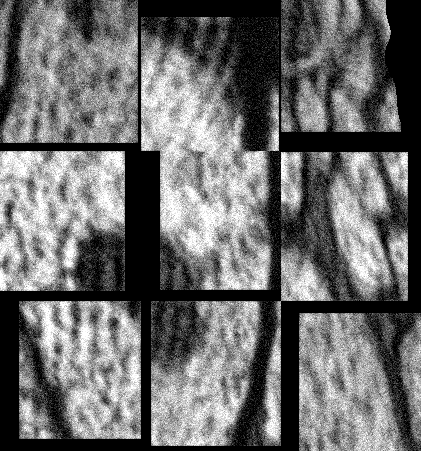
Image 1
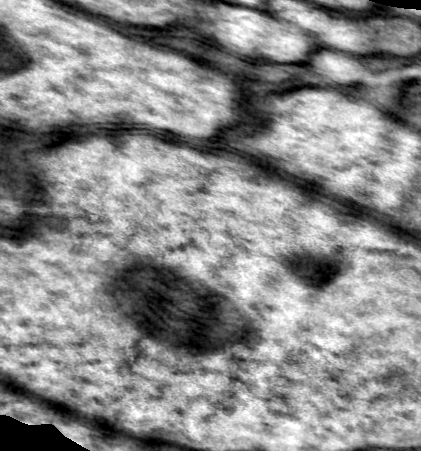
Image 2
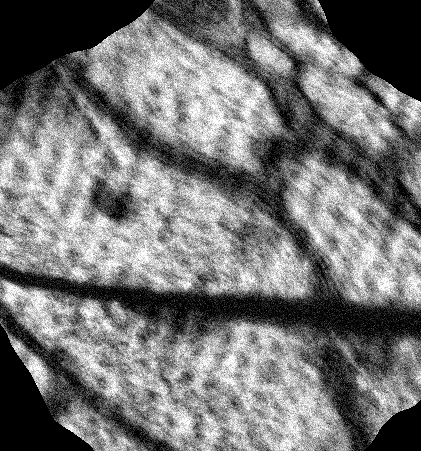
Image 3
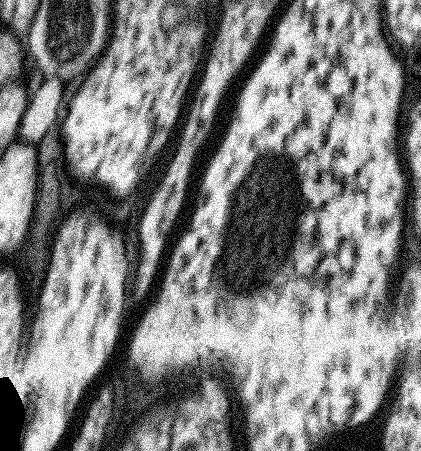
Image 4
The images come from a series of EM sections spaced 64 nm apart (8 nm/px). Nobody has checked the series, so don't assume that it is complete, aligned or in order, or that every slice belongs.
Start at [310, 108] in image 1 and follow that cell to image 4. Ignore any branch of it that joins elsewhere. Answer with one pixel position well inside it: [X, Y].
[40, 115]

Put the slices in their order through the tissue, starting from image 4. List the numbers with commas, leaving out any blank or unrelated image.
4, 2, 3, 1

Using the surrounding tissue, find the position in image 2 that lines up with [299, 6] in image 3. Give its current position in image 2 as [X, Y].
[356, 20]

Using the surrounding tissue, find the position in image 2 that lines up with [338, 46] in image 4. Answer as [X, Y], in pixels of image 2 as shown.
[361, 403]

